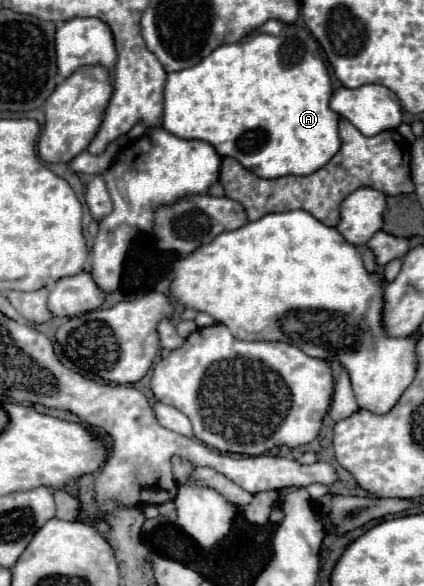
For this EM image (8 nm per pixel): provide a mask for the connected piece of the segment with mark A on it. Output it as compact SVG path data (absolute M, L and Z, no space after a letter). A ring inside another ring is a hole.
M296 24L286 26L278 36L272 34L264 34L264 32L256 32L250 36L244 36L240 42L234 44L224 44L220 48L216 48L210 56L206 56L202 62L198 62L192 68L180 70L180 72L170 72L168 80L166 80L166 88L164 88L164 116L162 116L162 126L174 134L176 138L184 138L184 140L204 140L210 142L220 156L230 156L236 158L244 168L252 170L254 174L262 176L262 178L280 178L280 176L308 176L312 172L316 172L318 168L322 168L324 164L330 162L330 158L340 150L340 136L338 136L338 114L330 108L330 98L332 98L332 82L330 82L330 74L328 68L320 56L318 50L318 42L316 38L312 38L312 34L306 28L300 28Z

